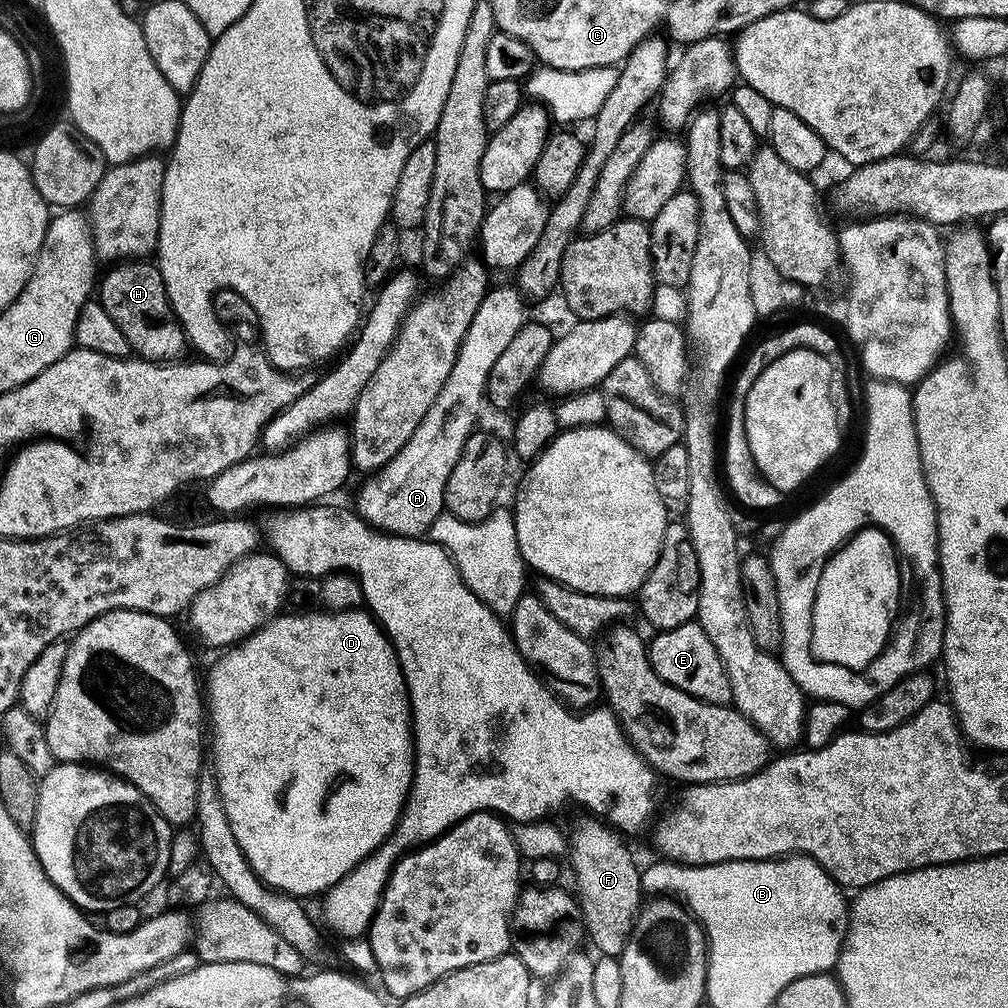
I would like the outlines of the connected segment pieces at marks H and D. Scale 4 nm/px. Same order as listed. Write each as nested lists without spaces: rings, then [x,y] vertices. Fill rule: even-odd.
[[[120,262],[115,265],[116,268],[108,277],[101,279],[98,284],[98,301],[102,307],[105,308],[106,313],[110,314],[110,318],[114,320],[114,323],[121,330],[122,334],[126,336],[126,341],[129,342],[131,351],[135,353],[141,360],[146,360],[150,364],[170,364],[173,362],[180,362],[185,359],[184,351],[189,351],[190,345],[188,342],[188,336],[184,332],[184,327],[180,325],[180,319],[176,317],[176,312],[172,308],[170,302],[170,294],[166,290],[166,282],[160,276],[160,269],[155,263],[152,262]]]
[[[316,610],[311,614],[281,614],[271,620],[260,632],[255,632],[247,640],[235,645],[231,650],[225,651],[224,656],[216,664],[212,677],[206,680],[206,696],[210,701],[210,753],[217,760],[217,782],[220,787],[222,802],[225,804],[226,814],[229,816],[230,826],[233,827],[234,836],[242,854],[248,860],[258,879],[262,880],[269,888],[283,892],[285,896],[305,898],[304,896],[323,897],[334,886],[345,880],[360,863],[370,858],[384,843],[391,838],[396,827],[400,824],[400,816],[404,813],[404,806],[408,803],[408,795],[412,793],[414,779],[414,729],[412,726],[412,705],[408,699],[408,686],[404,683],[404,671],[400,668],[400,659],[396,657],[396,649],[388,639],[387,632],[381,628],[375,616],[367,610],[353,610],[351,612],[330,612]]]

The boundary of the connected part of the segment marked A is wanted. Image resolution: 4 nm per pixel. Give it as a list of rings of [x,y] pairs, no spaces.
[[[515,287],[500,288],[489,291],[488,296],[482,302],[480,309],[474,314],[474,320],[470,330],[466,334],[464,344],[458,354],[458,362],[442,390],[438,394],[438,402],[426,414],[422,426],[414,430],[414,438],[406,442],[402,454],[394,458],[383,470],[369,475],[360,492],[360,508],[358,515],[369,527],[390,536],[407,536],[409,538],[424,538],[431,533],[434,522],[438,517],[445,515],[444,499],[446,498],[446,482],[450,482],[450,474],[454,474],[454,466],[458,466],[458,458],[462,458],[462,450],[466,450],[466,442],[477,431],[480,420],[480,411],[486,408],[488,395],[488,375],[490,370],[502,358],[502,353],[518,338],[518,334],[524,329],[526,317],[524,317],[525,297]]]

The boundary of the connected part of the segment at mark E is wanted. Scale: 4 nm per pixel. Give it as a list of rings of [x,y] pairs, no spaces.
[[[699,622],[687,624],[678,630],[661,632],[655,638],[657,640],[650,644],[652,665],[664,682],[707,704],[732,704],[730,674],[726,674],[726,666],[714,642],[710,642]]]

